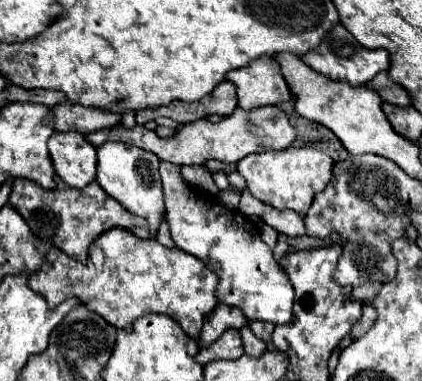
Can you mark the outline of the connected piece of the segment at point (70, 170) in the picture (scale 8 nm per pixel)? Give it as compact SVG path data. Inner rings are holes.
M55 132L47 142L57 176L73 186L83 188L95 180L97 150L79 132Z

